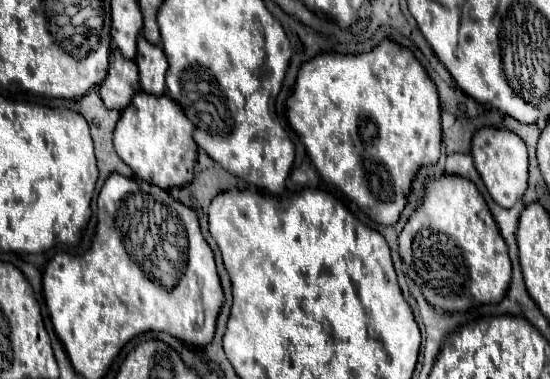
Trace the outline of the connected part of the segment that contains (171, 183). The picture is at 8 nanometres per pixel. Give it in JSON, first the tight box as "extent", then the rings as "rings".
{"extent":[114,92,198,190],"rings":[[[138,92],[130,106],[122,110],[114,132],[114,148],[118,156],[132,168],[134,176],[162,190],[184,186],[194,176],[198,146],[192,138],[194,126],[184,116],[182,108],[166,96]]]}

